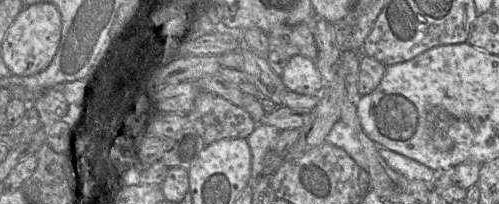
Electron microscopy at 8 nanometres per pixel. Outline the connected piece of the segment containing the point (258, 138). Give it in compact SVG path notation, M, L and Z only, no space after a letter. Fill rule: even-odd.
M257 124L253 132L246 138L251 154L250 184L254 179L263 175L263 160L268 150L274 146L274 141L280 133L280 129L267 124Z

